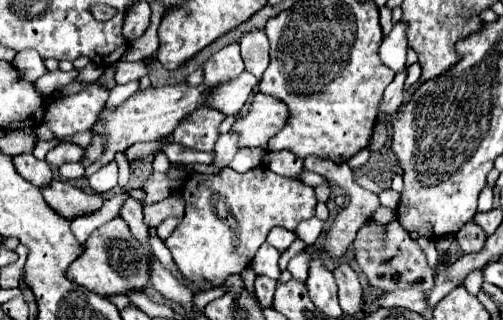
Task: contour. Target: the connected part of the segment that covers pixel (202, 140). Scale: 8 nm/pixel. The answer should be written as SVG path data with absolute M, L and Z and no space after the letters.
M198 106L192 116L182 120L174 130L174 142L198 150L198 152L214 152L214 144L220 136L220 124L226 114L218 112L212 106Z

